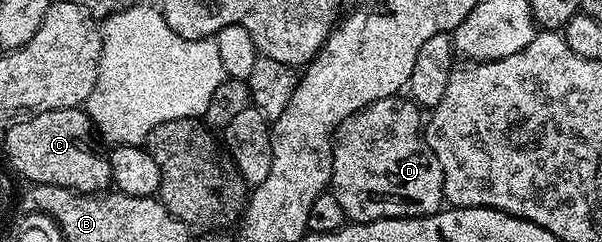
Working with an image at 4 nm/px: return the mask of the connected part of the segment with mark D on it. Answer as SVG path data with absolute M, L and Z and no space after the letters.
M401 95L388 97L348 117L333 137L333 174L329 183L335 199L339 199L339 207L343 207L346 218L353 223L440 213L445 201L443 167L439 167L439 159L435 159L425 142L423 113L417 102Z

